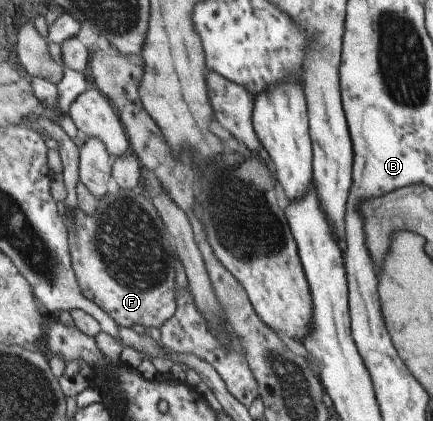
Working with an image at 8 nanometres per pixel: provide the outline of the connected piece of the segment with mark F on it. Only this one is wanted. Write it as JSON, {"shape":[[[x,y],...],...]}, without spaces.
{"shape":[[[138,185],[133,189],[106,192],[97,199],[97,207],[91,215],[85,215],[79,207],[75,207],[71,213],[67,211],[67,207],[59,207],[64,211],[63,223],[67,231],[71,267],[81,295],[93,301],[119,327],[127,329],[132,325],[141,325],[147,329],[160,329],[167,319],[173,317],[176,308],[175,254],[165,225],[155,207],[145,199],[142,192],[143,189]]]}

